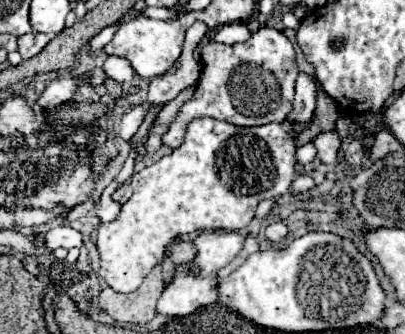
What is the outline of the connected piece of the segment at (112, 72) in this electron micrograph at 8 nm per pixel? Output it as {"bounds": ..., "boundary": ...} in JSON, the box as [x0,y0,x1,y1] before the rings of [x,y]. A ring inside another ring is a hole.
{"bounds":[103,56,135,84],"boundary":[[[107,56],[107,62],[103,64],[103,70],[105,70],[105,74],[109,78],[113,78],[113,80],[117,80],[121,84],[131,82],[131,78],[135,74],[131,62],[127,58],[123,58],[123,56]]]}

